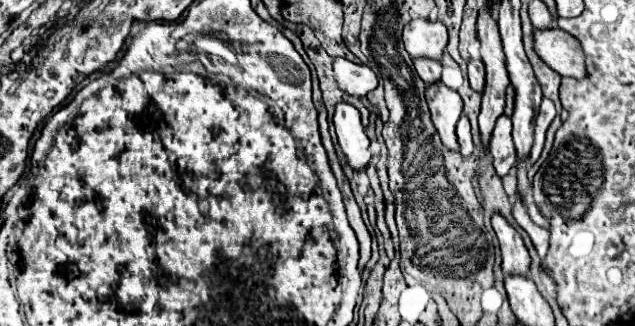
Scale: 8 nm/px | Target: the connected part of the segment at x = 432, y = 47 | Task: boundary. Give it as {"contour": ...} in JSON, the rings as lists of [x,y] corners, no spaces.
{"contour":[[[414,19],[408,23],[408,27],[404,27],[402,41],[412,57],[440,59],[448,43],[446,25],[442,21]]]}

